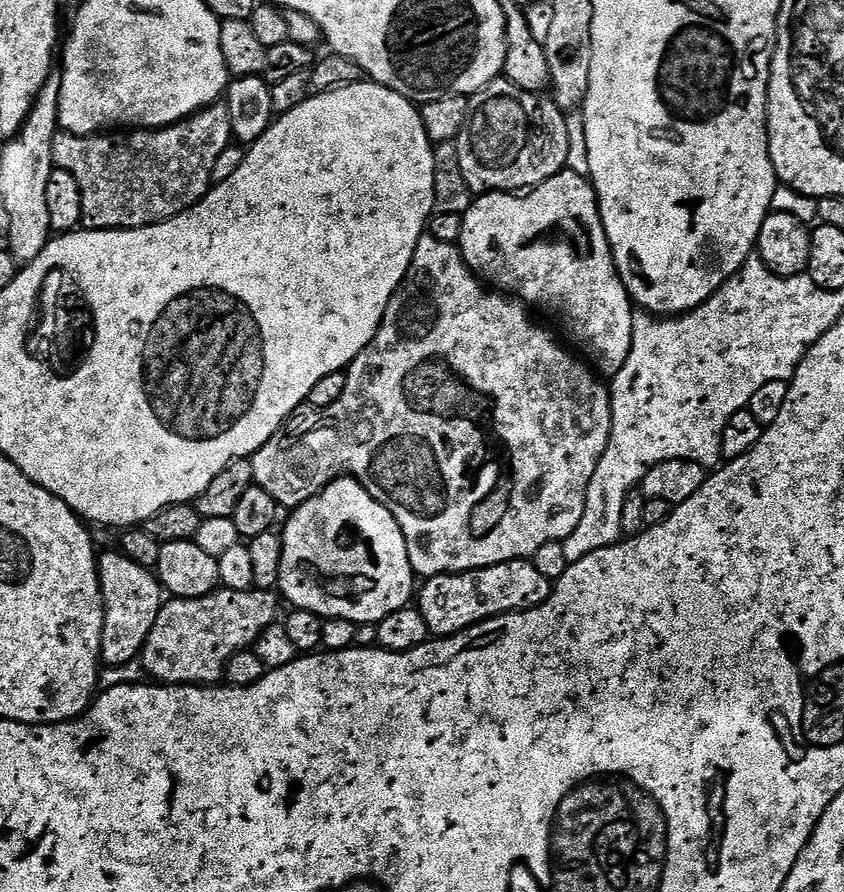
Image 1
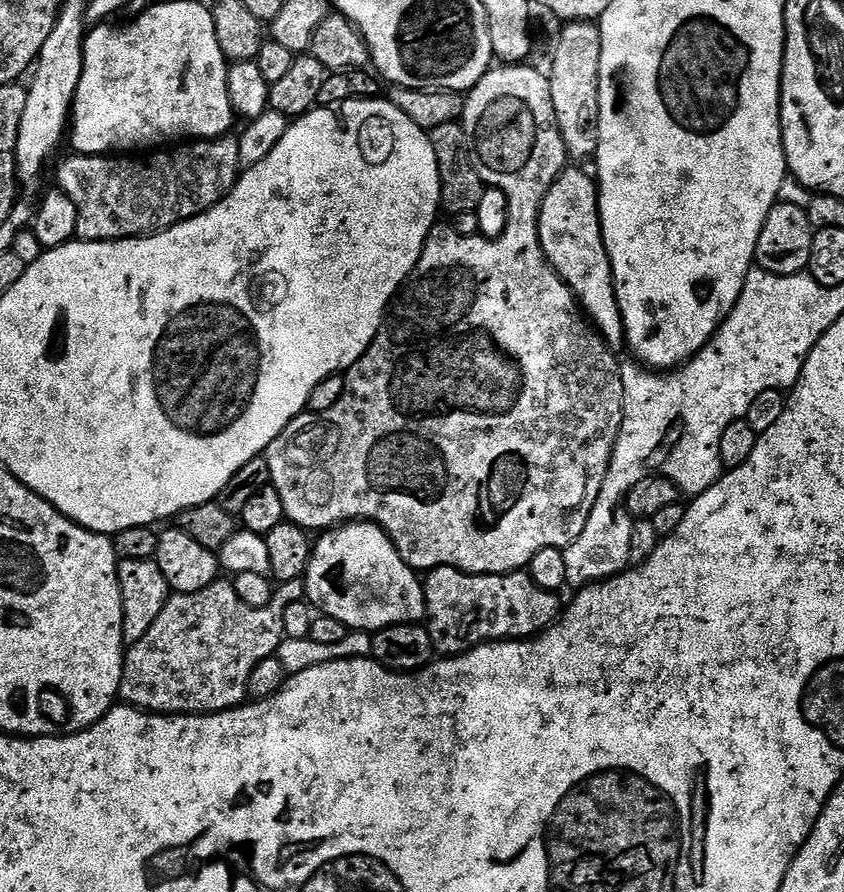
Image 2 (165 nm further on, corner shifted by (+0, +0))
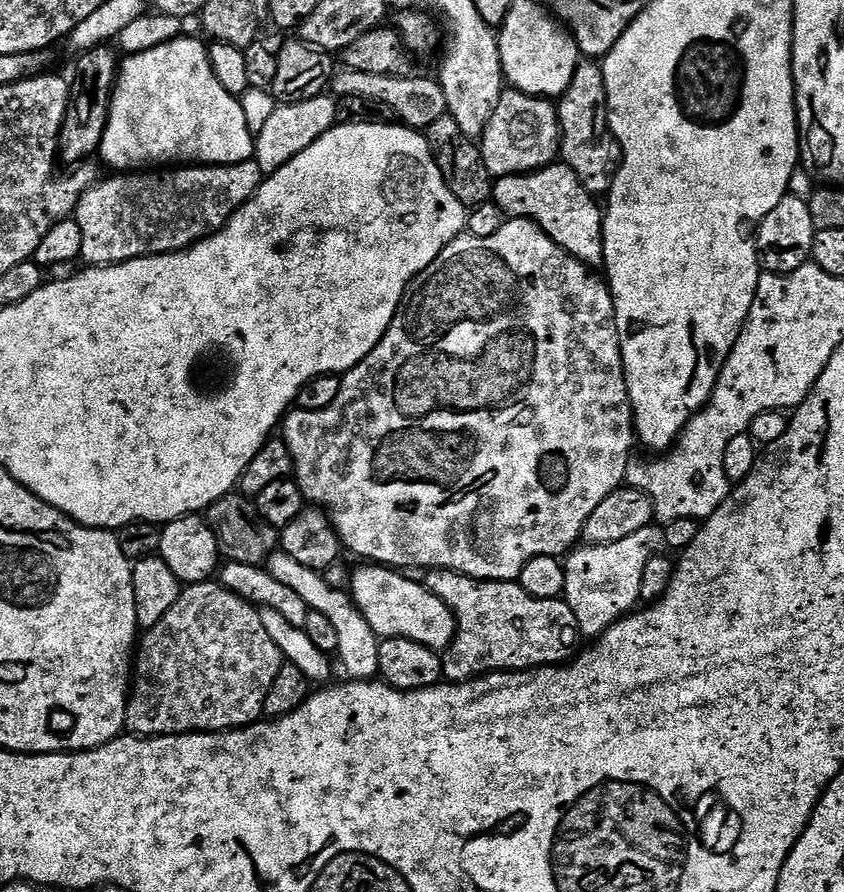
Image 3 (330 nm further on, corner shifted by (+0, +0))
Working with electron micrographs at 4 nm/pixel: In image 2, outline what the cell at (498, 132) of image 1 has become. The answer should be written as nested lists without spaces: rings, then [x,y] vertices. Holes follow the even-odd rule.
[[[493,66],[488,69],[488,73],[483,76],[480,81],[467,93],[464,102],[464,113],[460,122],[464,127],[465,134],[468,136],[468,146],[470,153],[470,161],[473,167],[478,170],[478,174],[484,180],[485,185],[489,187],[497,187],[503,190],[504,196],[507,198],[508,221],[504,227],[504,233],[500,236],[487,237],[482,235],[474,235],[468,239],[461,239],[455,234],[449,236],[433,235],[424,244],[422,254],[416,263],[416,269],[410,273],[408,279],[404,281],[403,288],[400,289],[394,303],[391,305],[390,314],[385,315],[384,323],[380,326],[380,332],[373,338],[372,344],[367,348],[357,364],[353,364],[347,369],[344,376],[344,393],[342,398],[338,398],[338,402],[334,402],[334,406],[330,406],[330,410],[322,413],[305,411],[303,414],[294,417],[286,426],[286,430],[282,430],[282,434],[278,434],[276,441],[268,447],[266,459],[270,466],[270,478],[272,479],[270,487],[278,490],[278,495],[282,498],[282,510],[285,517],[291,523],[296,524],[299,528],[305,530],[313,530],[312,528],[320,528],[319,530],[332,530],[342,524],[349,522],[367,522],[369,524],[377,524],[382,531],[392,539],[392,545],[398,550],[398,554],[407,564],[414,570],[431,570],[433,568],[459,568],[461,572],[471,572],[473,574],[503,574],[506,572],[519,572],[527,569],[528,563],[534,558],[534,554],[538,554],[538,550],[546,550],[547,548],[565,549],[569,544],[574,542],[574,538],[578,538],[578,534],[582,534],[582,526],[586,526],[586,518],[590,518],[590,510],[594,510],[594,502],[598,498],[598,494],[602,490],[602,482],[608,473],[610,466],[610,458],[612,451],[616,445],[616,439],[620,433],[622,426],[622,414],[624,413],[624,387],[622,386],[622,374],[620,373],[621,361],[616,360],[617,353],[608,347],[608,344],[600,337],[599,332],[586,319],[586,313],[580,306],[576,295],[566,286],[566,282],[560,275],[552,269],[552,265],[548,263],[546,254],[540,245],[540,211],[544,205],[546,194],[550,190],[550,186],[560,177],[566,165],[569,163],[570,157],[564,149],[564,139],[560,133],[560,127],[556,121],[556,111],[554,110],[554,102],[550,94],[550,79],[544,76],[536,68],[528,68],[529,66]],[[412,436],[417,436],[420,440],[425,440],[428,444],[436,447],[436,452],[444,460],[432,460],[432,456],[428,452],[415,452],[412,449]]]

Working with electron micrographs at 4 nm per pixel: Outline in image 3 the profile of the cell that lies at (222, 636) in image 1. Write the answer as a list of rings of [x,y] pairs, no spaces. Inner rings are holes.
[[[219,582],[189,584],[166,615],[139,637],[130,681],[127,731],[147,738],[246,728],[264,716],[266,694],[284,663],[283,654],[262,626],[260,612],[247,600]]]

